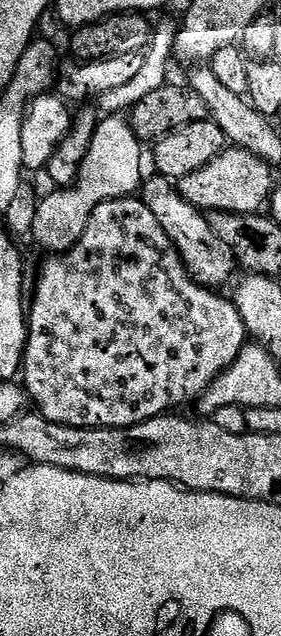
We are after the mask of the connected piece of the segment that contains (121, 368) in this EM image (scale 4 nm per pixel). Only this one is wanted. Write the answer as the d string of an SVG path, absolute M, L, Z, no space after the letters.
M137 196L117 197L100 203L100 207L92 211L82 238L67 253L50 255L45 259L47 261L42 265L38 286L34 289L34 306L31 304L28 309L26 351L22 358L20 377L33 408L52 423L89 429L123 429L169 414L185 401L197 402L206 388L238 358L242 348L248 344L246 328L233 300L229 296L221 297L218 294L221 292L198 284L190 276L172 239L164 235L164 227L156 223L156 215L152 215L152 211L148 211L148 207Z

